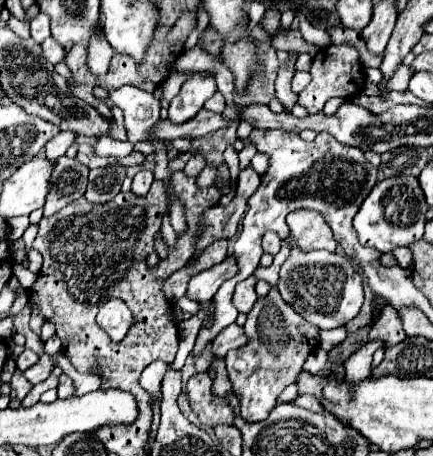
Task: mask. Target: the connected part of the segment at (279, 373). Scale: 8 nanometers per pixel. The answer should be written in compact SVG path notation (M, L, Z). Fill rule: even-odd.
M271 287L271 291L265 297L259 297L247 317L255 317L255 335L249 337L249 343L245 347L239 347L227 353L225 363L233 383L233 391L241 401L241 417L249 423L255 423L255 421L263 421L269 415L269 411L277 403L279 393L295 381L307 357L313 353L313 349L319 347L319 327L311 325L307 329L307 321L301 319L301 315L297 315L297 311L293 311L293 307L285 303L285 299L281 299L281 293L277 291L277 287ZM277 303L283 303L281 315L277 311L279 309ZM261 323L263 325L271 323L271 353L261 351L261 343L263 347L267 343L267 337L265 337L267 333L263 333L263 329L257 327Z

